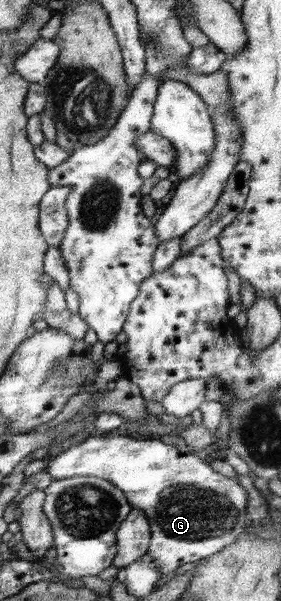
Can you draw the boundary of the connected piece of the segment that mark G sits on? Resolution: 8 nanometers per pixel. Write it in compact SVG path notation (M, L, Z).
M90 432L84 442L51 459L45 471L54 480L84 476L102 478L124 492L132 508L142 509L148 517L151 534L147 553L157 560L157 569L161 576L186 562L196 562L224 551L224 548L230 547L236 541L236 537L242 535L247 526L246 507L249 495L239 482L232 480L230 476L216 473L207 461L197 455L182 454L159 438L136 440L124 432L117 436Z

